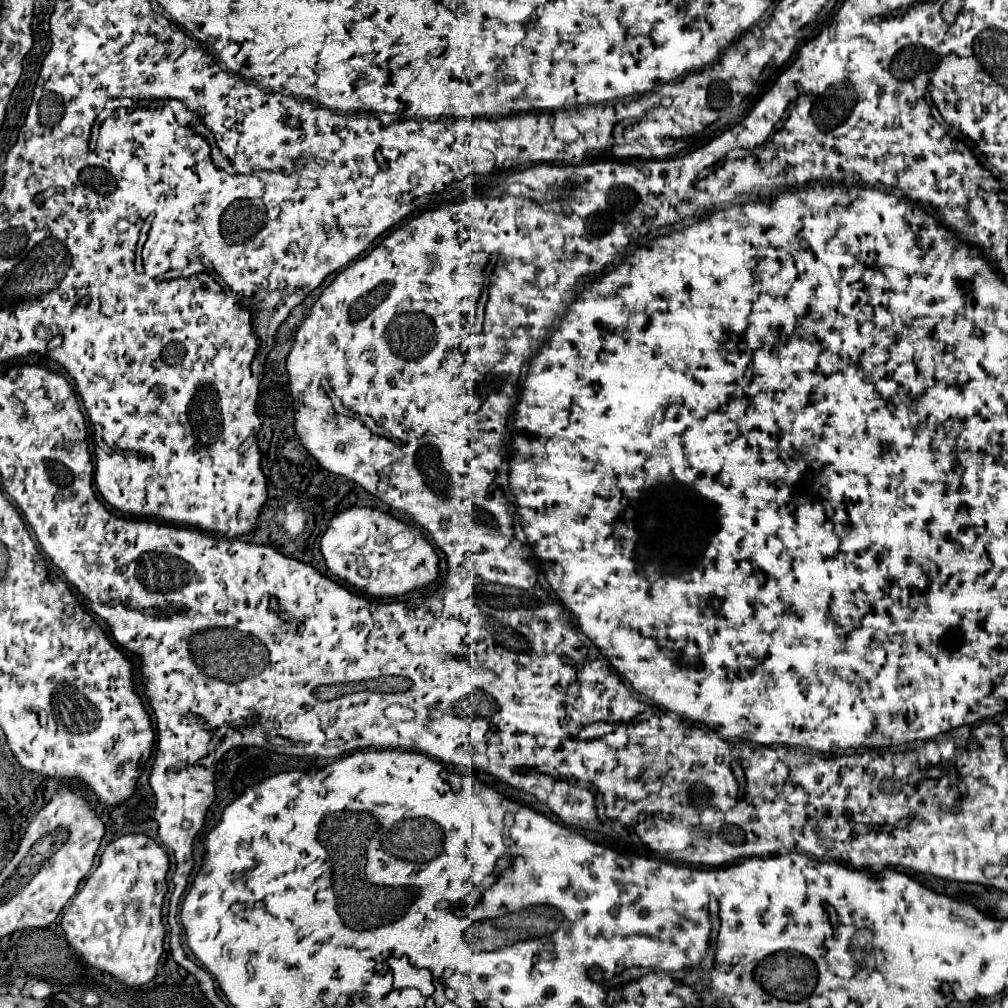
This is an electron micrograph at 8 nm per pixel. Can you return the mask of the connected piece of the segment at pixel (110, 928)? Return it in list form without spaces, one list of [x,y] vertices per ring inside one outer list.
[[[125,834],[115,842],[111,842],[103,852],[97,870],[85,878],[81,890],[75,894],[75,898],[69,902],[69,906],[61,916],[61,928],[75,954],[83,958],[85,952],[83,960],[89,966],[109,972],[127,986],[143,986],[151,982],[157,974],[159,958],[163,954],[163,938],[167,934],[161,912],[163,898],[167,894],[167,882],[165,882],[167,870],[169,870],[167,852],[149,836]]]

